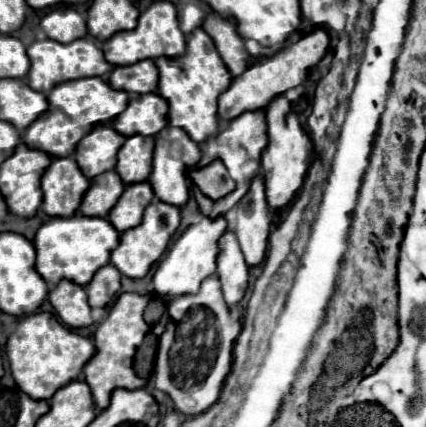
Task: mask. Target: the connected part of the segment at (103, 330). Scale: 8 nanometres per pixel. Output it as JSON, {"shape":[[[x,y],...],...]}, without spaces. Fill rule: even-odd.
{"shape":[[[134,292],[120,294],[116,298],[108,318],[98,326],[98,330],[94,334],[96,354],[86,364],[84,376],[86,376],[86,382],[92,390],[94,402],[100,410],[104,410],[110,404],[110,394],[116,388],[134,390],[134,388],[146,386],[146,380],[134,372],[132,358],[136,354],[136,346],[142,344],[144,336],[150,332],[150,324],[146,324],[146,320],[144,320],[144,308],[146,308],[148,300],[150,300],[150,296],[144,296],[144,294],[134,294]]]}

